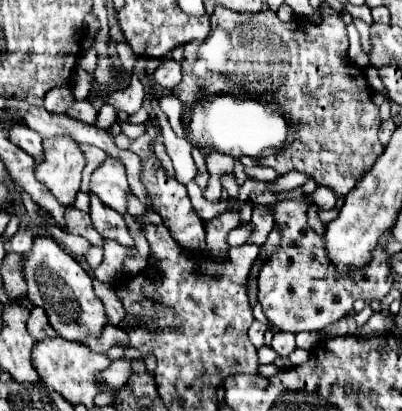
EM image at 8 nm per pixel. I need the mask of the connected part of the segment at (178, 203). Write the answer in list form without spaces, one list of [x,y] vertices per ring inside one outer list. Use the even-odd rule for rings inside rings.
[[[122,133],[122,135],[114,137],[114,143],[120,149],[130,149],[136,155],[140,155],[140,159],[142,159],[142,183],[144,183],[146,191],[150,193],[150,197],[152,197],[154,209],[164,217],[164,223],[168,225],[172,237],[176,237],[176,243],[180,247],[200,253],[204,249],[204,221],[194,213],[194,207],[190,205],[190,199],[188,199],[188,193],[186,193],[186,187],[180,181],[176,181],[176,177],[168,177],[166,169],[160,165],[160,159],[148,149],[150,135],[144,133],[138,139],[128,139]],[[154,169],[156,169],[156,173],[154,173]]]

